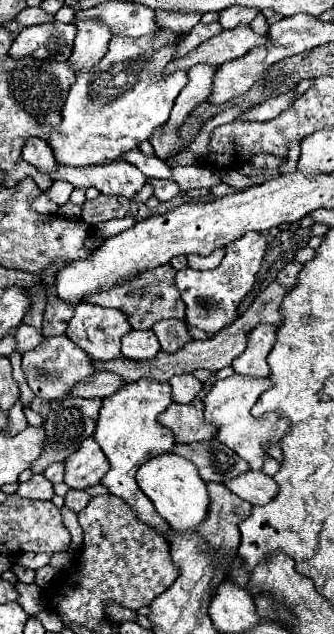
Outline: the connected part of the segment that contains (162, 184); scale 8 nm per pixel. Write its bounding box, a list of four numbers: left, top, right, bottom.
[149,179,181,201]

